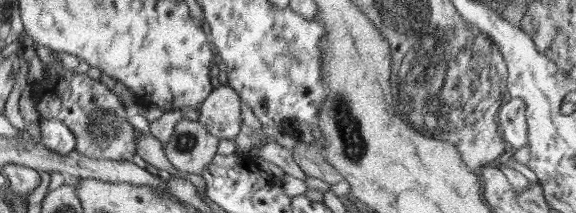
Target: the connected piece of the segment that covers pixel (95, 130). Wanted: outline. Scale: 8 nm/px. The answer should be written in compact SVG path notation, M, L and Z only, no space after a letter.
M40 45L35 51L44 63L46 74L41 82L36 83L33 91L33 95L36 95L33 103L40 118L61 120L75 136L75 150L84 156L111 162L132 161L138 151L139 131L134 130L134 126L128 122L128 108L121 98L101 80L64 67L51 48Z

